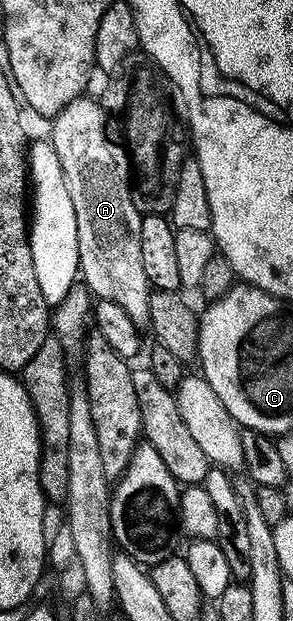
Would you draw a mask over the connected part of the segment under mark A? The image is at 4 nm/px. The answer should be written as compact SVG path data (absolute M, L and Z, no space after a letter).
M84 94L69 102L53 117L50 147L54 148L73 198L73 210L77 214L77 240L79 242L79 271L86 289L92 297L117 302L129 318L136 322L149 321L149 298L153 291L145 278L145 266L141 266L141 222L143 216L131 197L133 169L129 153L122 143L114 144L107 137L109 116L98 99L90 100Z

